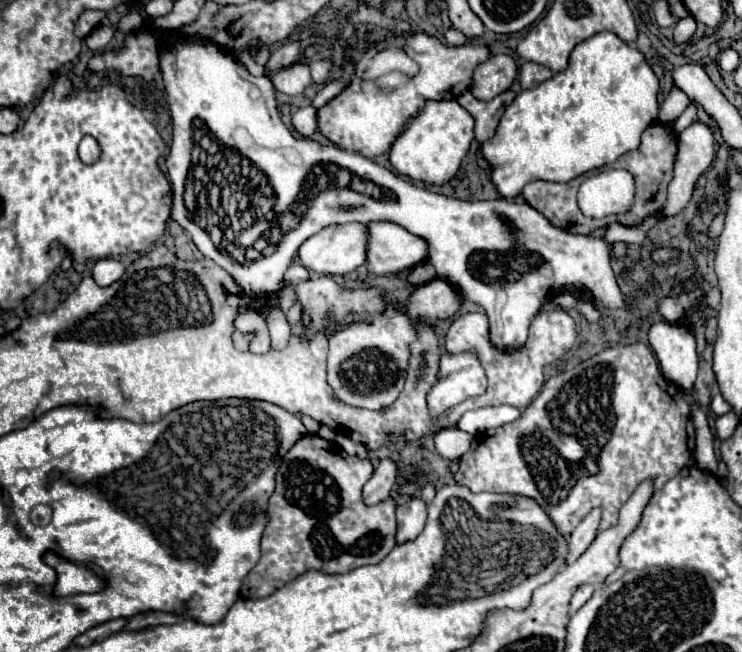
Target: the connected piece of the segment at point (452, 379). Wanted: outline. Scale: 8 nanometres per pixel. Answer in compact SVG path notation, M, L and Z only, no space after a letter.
M442 354L440 370L438 370L438 384L432 386L432 390L426 398L430 418L436 420L450 406L460 404L470 396L480 396L480 394L484 394L484 390L486 390L486 374L474 354Z

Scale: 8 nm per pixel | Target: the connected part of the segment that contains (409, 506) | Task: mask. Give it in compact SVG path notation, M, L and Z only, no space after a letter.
M410 498L408 502L400 504L396 510L398 518L398 532L396 542L412 542L420 536L424 524L426 524L426 504L420 498Z

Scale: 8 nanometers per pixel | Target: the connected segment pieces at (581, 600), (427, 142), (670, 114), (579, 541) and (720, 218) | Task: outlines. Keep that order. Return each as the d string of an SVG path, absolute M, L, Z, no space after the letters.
M584 584L584 586L580 586L580 588L576 590L572 602L570 602L570 614L574 614L580 606L584 606L584 604L590 600L592 592L594 592L594 586L592 586L592 584Z
M428 100L420 114L396 138L390 148L390 164L396 172L430 184L444 184L454 178L470 142L474 140L474 118L456 100Z
M674 86L662 102L666 106L666 122L674 122L682 114L682 110L688 106L688 102L690 102L690 98L680 88Z
M594 508L594 510L578 524L578 528L570 534L570 538L568 538L568 558L566 558L566 564L572 564L572 562L574 562L580 554L584 554L584 550L592 544L592 540L596 538L598 522L600 522L600 510Z
M718 212L718 214L714 216L714 220L710 222L710 226L708 226L708 236L710 236L712 240L716 240L716 238L722 234L722 228L724 228L724 212Z

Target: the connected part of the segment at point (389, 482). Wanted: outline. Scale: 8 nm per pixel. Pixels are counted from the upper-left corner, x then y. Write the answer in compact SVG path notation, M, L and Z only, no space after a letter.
M382 460L378 464L378 468L374 470L372 478L362 488L364 504L376 506L376 504L388 500L394 482L396 482L396 464L392 460Z

